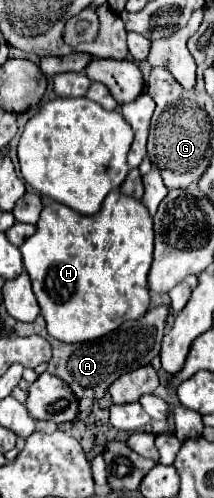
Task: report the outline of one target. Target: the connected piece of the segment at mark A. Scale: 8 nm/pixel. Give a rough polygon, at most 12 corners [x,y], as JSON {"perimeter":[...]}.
{"perimeter":[[171,307],[85,343],[61,343],[47,371],[105,395],[159,355]]}

